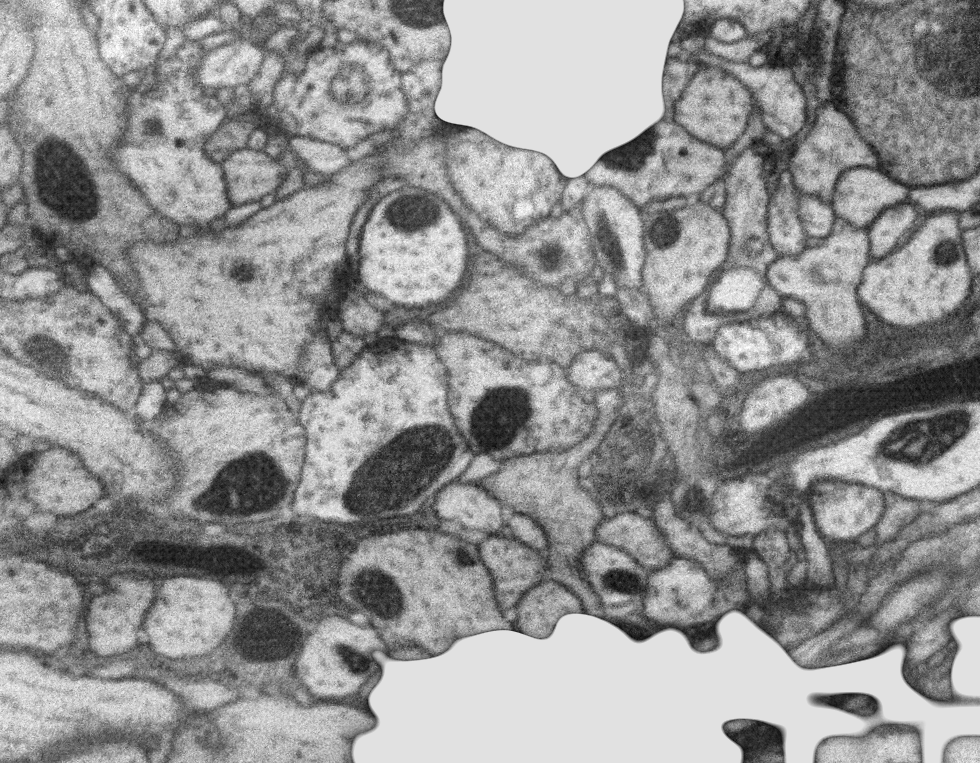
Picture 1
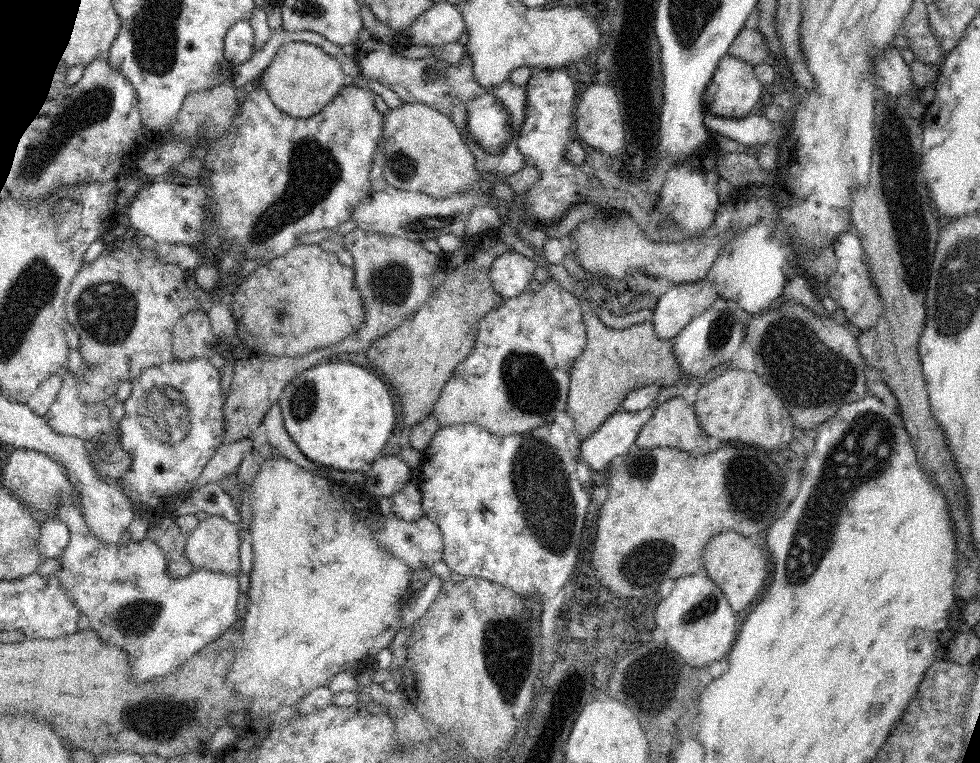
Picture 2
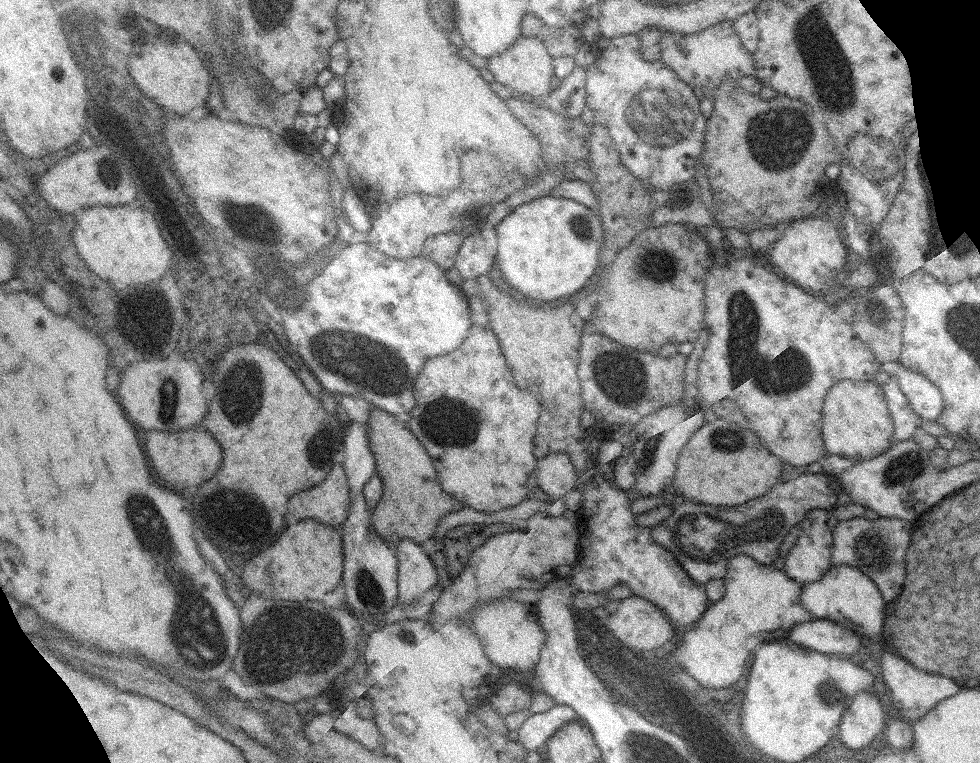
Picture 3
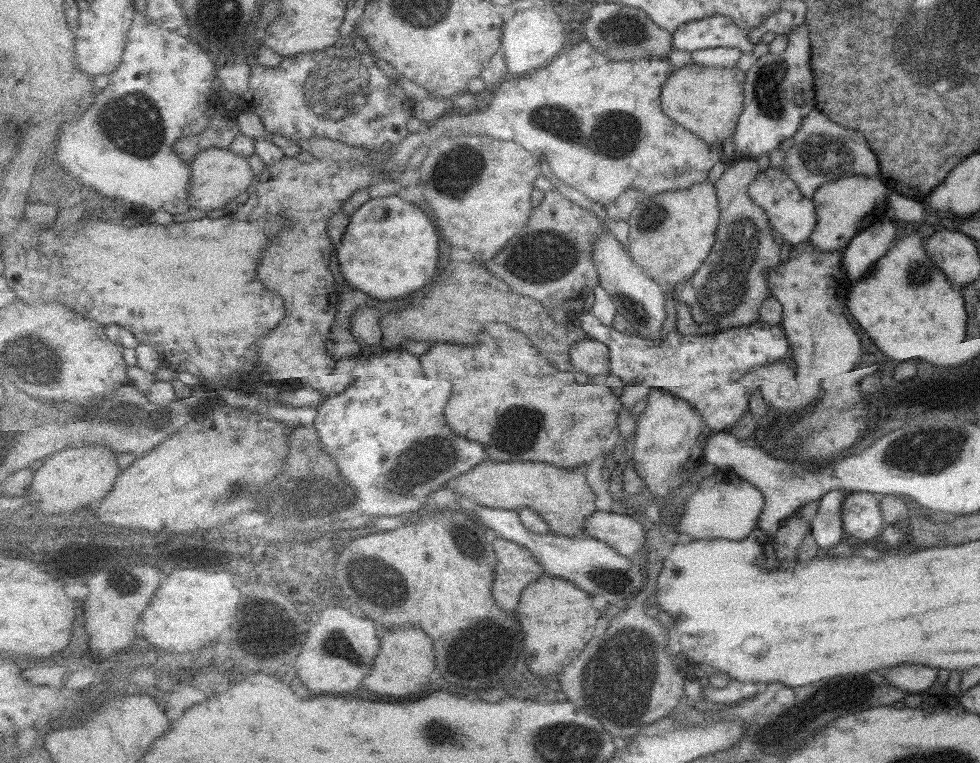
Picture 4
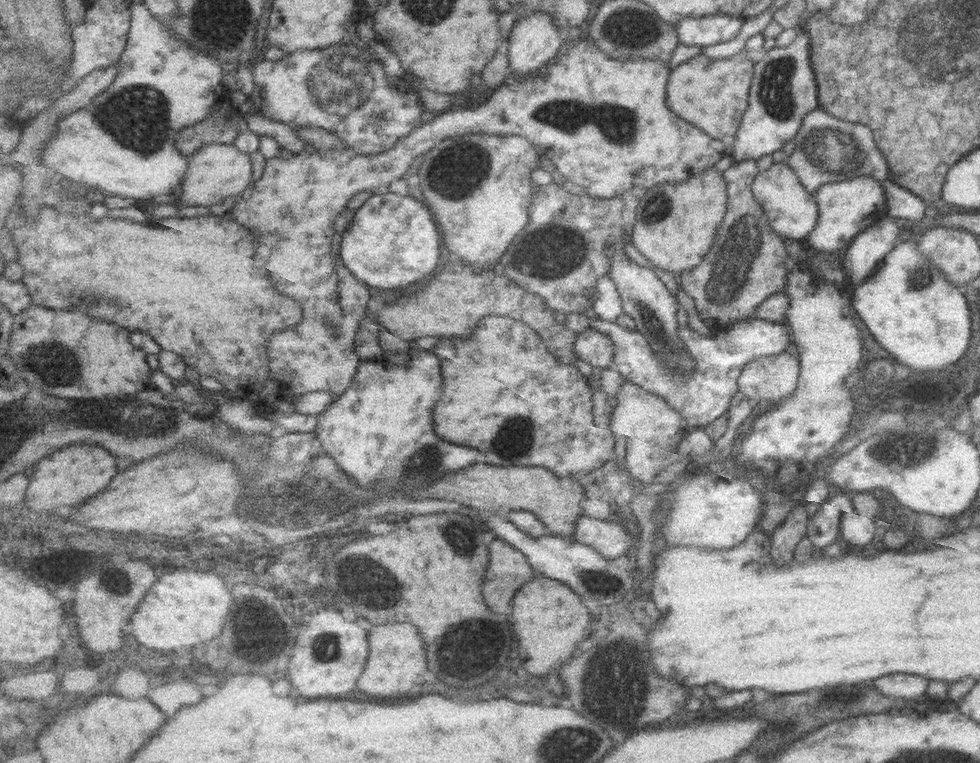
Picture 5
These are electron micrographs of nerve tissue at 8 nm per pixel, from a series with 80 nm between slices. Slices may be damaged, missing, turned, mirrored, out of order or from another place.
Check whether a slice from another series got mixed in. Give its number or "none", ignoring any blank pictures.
none

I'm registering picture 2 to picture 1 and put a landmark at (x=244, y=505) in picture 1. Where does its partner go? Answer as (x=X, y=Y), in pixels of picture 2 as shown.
(x=524, y=655)

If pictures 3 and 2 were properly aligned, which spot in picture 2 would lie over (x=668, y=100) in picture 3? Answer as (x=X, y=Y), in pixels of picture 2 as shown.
(x=146, y=419)

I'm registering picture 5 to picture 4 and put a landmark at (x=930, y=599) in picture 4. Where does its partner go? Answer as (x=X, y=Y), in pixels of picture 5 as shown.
(x=926, y=604)

